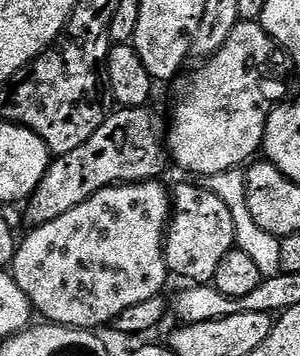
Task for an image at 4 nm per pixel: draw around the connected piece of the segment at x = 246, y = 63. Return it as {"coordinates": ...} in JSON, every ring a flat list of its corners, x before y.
{"coordinates":[[243,20,236,26,236,30,232,30,232,34,228,34,228,42,224,42,217,54,203,63,206,65,191,78,186,93,179,98,174,108,174,117,164,136,168,156,173,163,175,160,184,171,194,172,195,177,211,176,241,169,257,157,254,156,257,152,259,155,266,123,279,99,278,91,282,88,278,81,278,60,274,57,274,51,274,39,265,32,261,23]]}

